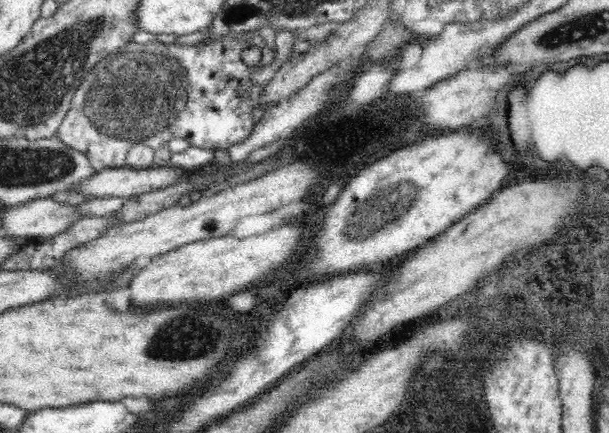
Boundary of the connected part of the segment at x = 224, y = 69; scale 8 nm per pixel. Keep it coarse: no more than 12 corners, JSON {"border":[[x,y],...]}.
{"border":[[247,41],[131,42],[79,84],[56,137],[97,169],[139,143],[242,142]]}

